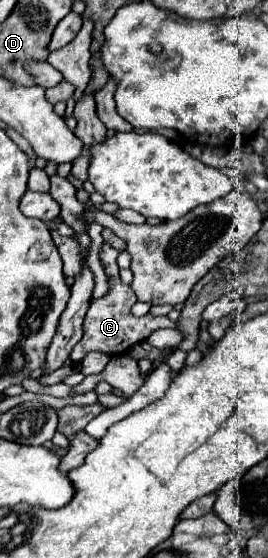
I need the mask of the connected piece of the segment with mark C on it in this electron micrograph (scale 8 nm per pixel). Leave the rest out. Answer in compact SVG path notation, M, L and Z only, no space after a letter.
M108 242L102 244L102 266L106 270L106 276L110 280L110 290L104 298L100 298L98 302L90 302L90 308L86 312L86 320L84 320L84 336L82 340L74 346L70 358L72 362L80 362L84 358L86 352L90 350L100 350L104 354L124 354L126 350L130 350L134 344L146 340L154 330L158 328L172 328L174 322L170 318L134 318L130 308L136 304L136 294L132 292L130 286L124 286L120 282L118 276L118 258L120 250L112 248Z

